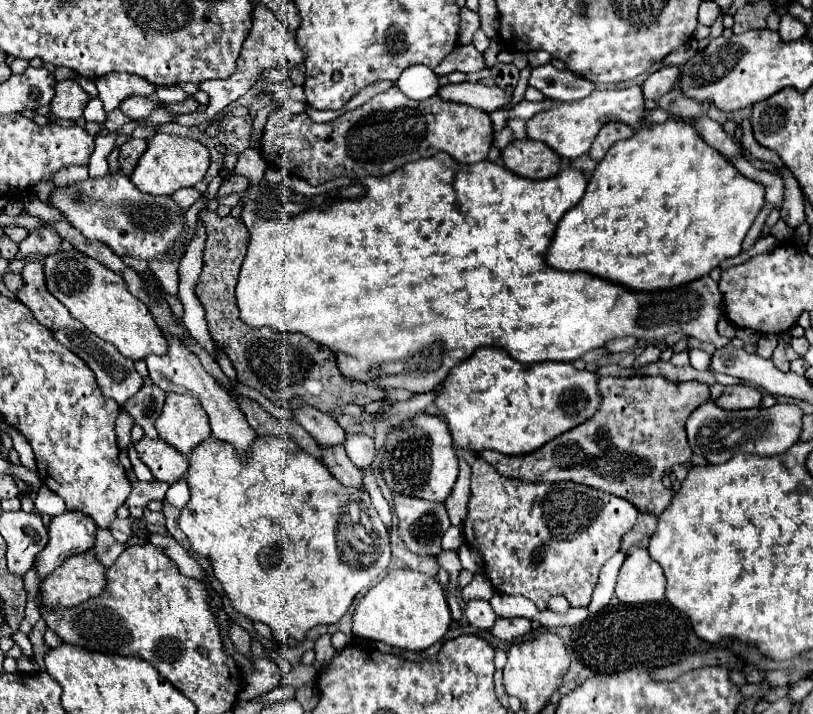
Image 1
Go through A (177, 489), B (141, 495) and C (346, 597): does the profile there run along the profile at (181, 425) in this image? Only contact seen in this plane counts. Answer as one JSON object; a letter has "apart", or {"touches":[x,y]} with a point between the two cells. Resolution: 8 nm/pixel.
{"A":"apart","B":"apart","C":{"touches":[198,445]}}

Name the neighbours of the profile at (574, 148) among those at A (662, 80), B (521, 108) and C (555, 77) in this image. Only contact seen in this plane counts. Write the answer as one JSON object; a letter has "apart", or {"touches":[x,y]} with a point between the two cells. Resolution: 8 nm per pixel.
{"A":{"touches":[642,92]},"B":{"touches":[543,109]},"C":{"touches":[576,100]}}

